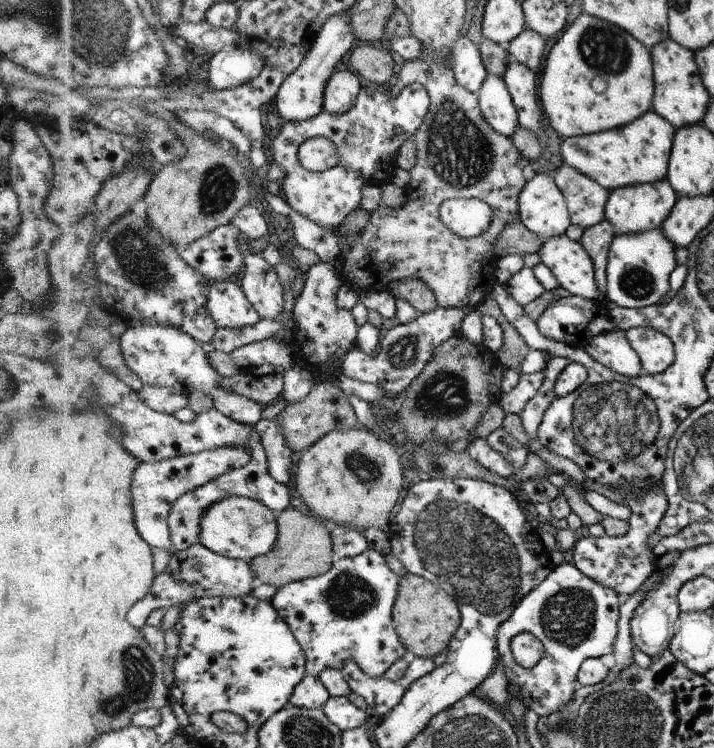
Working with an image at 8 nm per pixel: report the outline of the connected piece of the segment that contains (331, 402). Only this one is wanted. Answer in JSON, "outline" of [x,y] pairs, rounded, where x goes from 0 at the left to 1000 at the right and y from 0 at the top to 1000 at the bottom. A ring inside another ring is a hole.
{"outline":[[[461,508],[438,513],[429,535],[402,543],[389,560],[406,599],[410,599],[412,604],[429,602],[443,594],[454,582],[459,582],[461,578],[468,578],[468,575],[479,578],[500,572],[504,564],[500,561],[500,552],[490,541],[487,531],[479,520]]]}

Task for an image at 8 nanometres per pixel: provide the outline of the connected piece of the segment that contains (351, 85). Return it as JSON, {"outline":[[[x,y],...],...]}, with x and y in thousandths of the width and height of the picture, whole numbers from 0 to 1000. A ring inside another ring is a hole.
{"outline":[[[486,92],[472,94],[457,110],[452,147],[462,152],[487,150],[506,123],[501,100]]]}

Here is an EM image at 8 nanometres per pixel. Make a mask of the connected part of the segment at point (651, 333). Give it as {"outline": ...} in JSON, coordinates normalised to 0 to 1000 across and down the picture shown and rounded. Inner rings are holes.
{"outline":[[[908,437],[882,439],[877,443],[877,449],[898,479],[905,500],[926,501],[941,489],[947,479],[947,467],[937,449]]]}

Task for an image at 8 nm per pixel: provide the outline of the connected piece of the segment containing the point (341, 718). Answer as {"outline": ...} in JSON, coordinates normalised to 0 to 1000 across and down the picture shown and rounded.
{"outline":[[[483,930],[462,932],[450,948],[479,979],[501,973],[513,964],[513,952],[499,945]]]}

